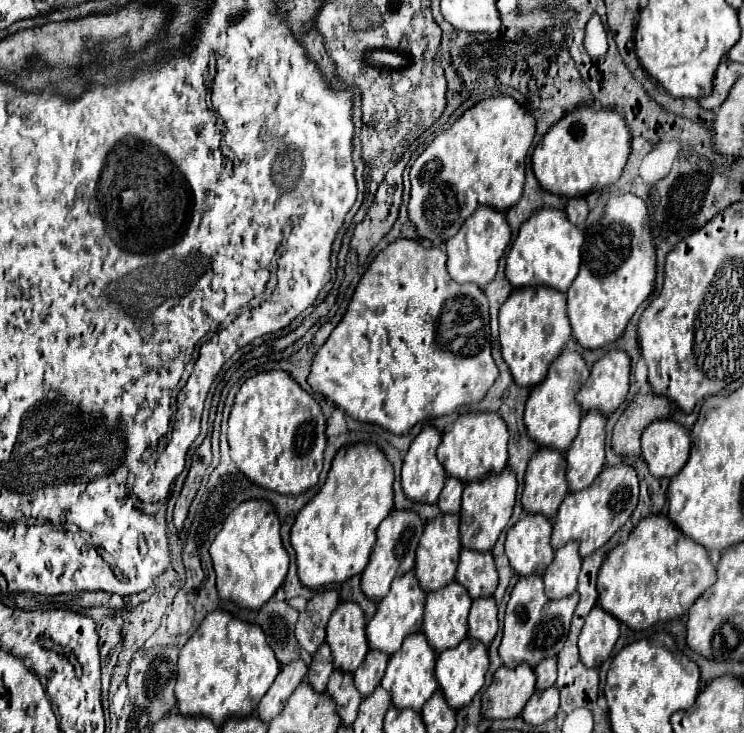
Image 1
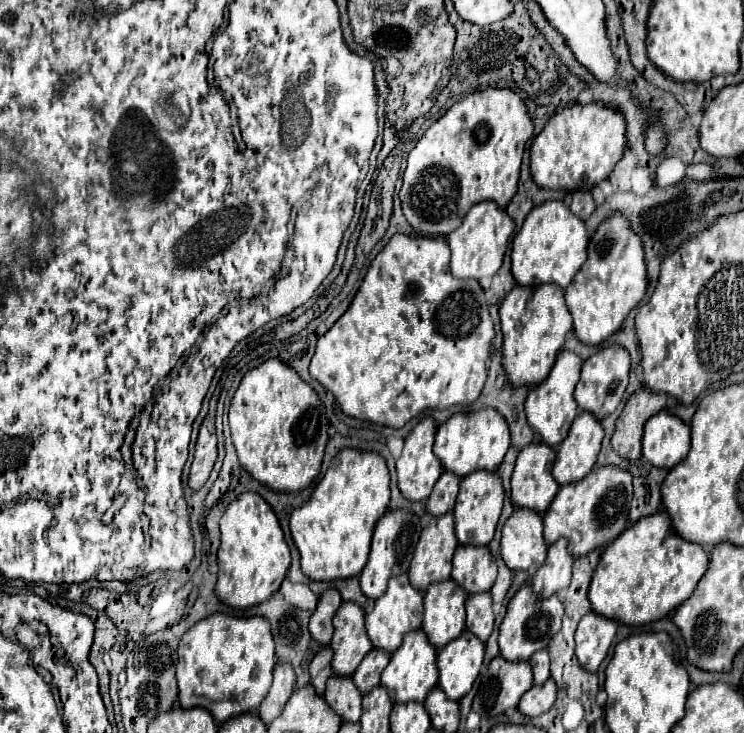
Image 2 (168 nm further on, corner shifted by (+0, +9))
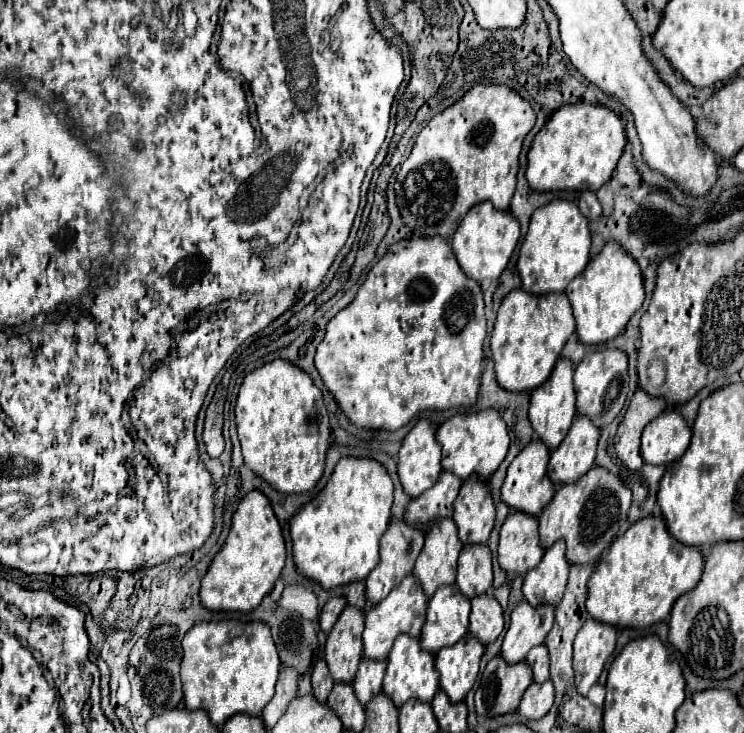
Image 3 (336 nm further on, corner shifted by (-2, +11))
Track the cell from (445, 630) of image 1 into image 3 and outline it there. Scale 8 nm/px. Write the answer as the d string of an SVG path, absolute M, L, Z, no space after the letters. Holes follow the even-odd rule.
M455 584L441 586L429 600L425 624L421 628L421 648L433 654L461 640L469 630L469 598Z

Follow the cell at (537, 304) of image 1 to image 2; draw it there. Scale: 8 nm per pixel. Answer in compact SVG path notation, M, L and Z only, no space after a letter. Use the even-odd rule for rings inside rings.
M553 284L543 286L515 286L499 306L503 332L503 368L511 386L535 386L547 378L557 352L571 330L573 320L565 306L563 290Z

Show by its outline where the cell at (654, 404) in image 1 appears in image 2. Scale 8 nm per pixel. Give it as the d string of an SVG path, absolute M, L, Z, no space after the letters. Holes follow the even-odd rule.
M639 388L635 394L629 396L621 416L615 424L615 434L611 438L613 450L627 460L641 458L641 436L645 422L661 412L667 404L667 394L653 392L649 388Z

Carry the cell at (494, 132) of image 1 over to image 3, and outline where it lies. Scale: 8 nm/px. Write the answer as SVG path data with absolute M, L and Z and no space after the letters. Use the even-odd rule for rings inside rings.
M495 84L473 86L461 100L433 116L429 124L419 132L411 154L395 176L393 188L405 226L409 226L417 236L451 238L467 210L479 202L489 200L495 208L509 210L515 192L515 176L519 170L519 152L523 138L533 128L533 124L535 112L531 104L523 100L513 88Z

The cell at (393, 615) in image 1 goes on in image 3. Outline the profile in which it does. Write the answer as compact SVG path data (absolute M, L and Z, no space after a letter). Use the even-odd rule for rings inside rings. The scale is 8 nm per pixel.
M413 574L405 576L399 586L395 586L385 600L375 604L365 612L365 632L363 632L363 656L371 660L385 660L393 640L399 634L409 634L409 636L419 636L421 626L425 622L425 612L427 612L427 596L421 590L419 580L415 580Z

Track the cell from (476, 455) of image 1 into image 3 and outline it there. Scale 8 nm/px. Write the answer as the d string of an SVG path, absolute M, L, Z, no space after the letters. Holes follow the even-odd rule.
M487 408L473 414L457 414L447 422L443 422L437 430L437 442L443 452L443 458L441 458L443 470L453 472L461 480L467 480L469 476L477 474L479 480L487 482L491 474L499 468L503 458L507 456L509 430L501 414L493 408Z

